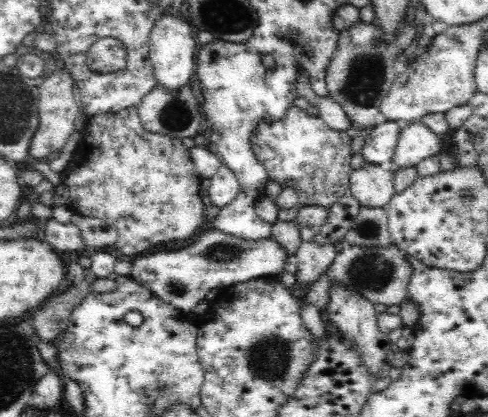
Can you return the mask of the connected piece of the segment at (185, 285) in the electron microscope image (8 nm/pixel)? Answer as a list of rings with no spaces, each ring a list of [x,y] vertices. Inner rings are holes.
[[[215,230],[204,231],[192,245],[186,245],[177,251],[136,255],[131,261],[130,277],[165,303],[192,315],[199,301],[205,299],[212,289],[227,288],[245,281],[284,273],[286,265],[294,261],[294,256],[288,255],[278,241],[271,236],[269,238],[246,241]]]

